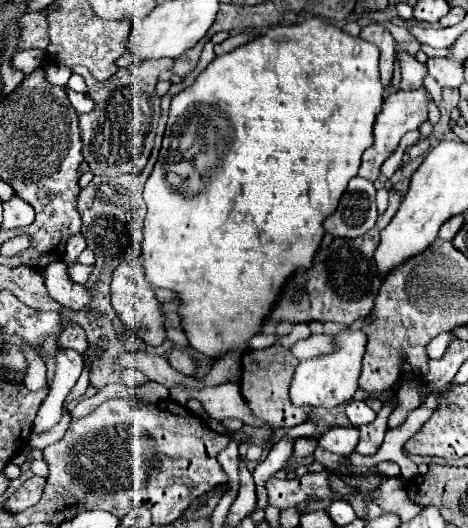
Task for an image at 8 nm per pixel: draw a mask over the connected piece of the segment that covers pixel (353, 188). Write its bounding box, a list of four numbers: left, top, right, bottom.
[324,176,376,238]

